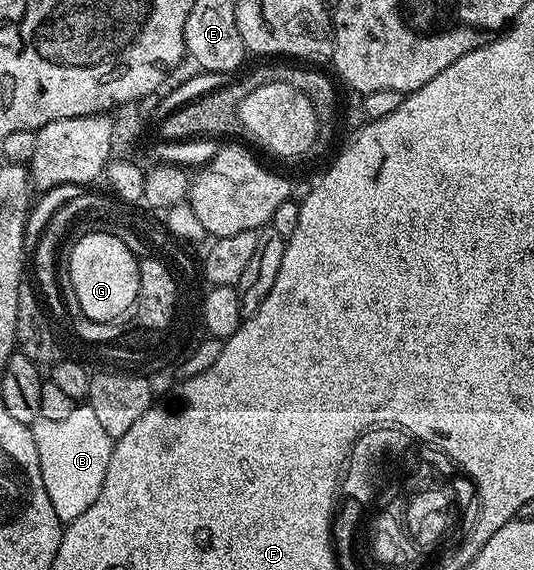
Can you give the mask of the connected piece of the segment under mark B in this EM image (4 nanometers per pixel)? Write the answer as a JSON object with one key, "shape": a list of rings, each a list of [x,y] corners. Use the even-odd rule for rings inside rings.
{"shape":[[[88,404],[74,405],[71,416],[63,420],[40,417],[31,429],[39,452],[43,488],[47,488],[47,496],[51,496],[51,508],[55,508],[55,516],[59,516],[62,524],[74,522],[95,504],[95,496],[99,496],[103,488],[103,476],[107,476],[107,464],[111,464],[115,440],[107,436]]]}

